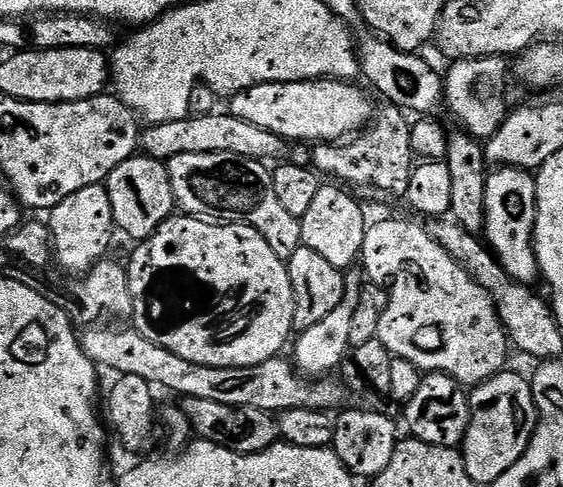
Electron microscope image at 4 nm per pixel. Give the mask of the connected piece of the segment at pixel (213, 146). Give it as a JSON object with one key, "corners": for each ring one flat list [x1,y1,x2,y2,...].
{"corners":[[231,112,200,114,197,118,189,116,177,122,158,122,149,125,142,134,143,153,161,160,183,154,233,154,268,164,271,158,287,159,288,149,290,146,285,139,274,132,266,132,266,128,258,128,258,124,238,120]]}

